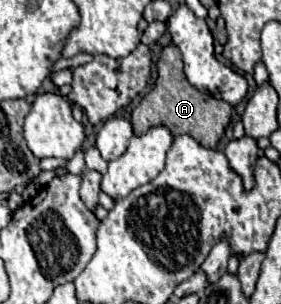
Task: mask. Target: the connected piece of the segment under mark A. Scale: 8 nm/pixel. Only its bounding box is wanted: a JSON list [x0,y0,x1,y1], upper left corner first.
[132,45,232,149]

